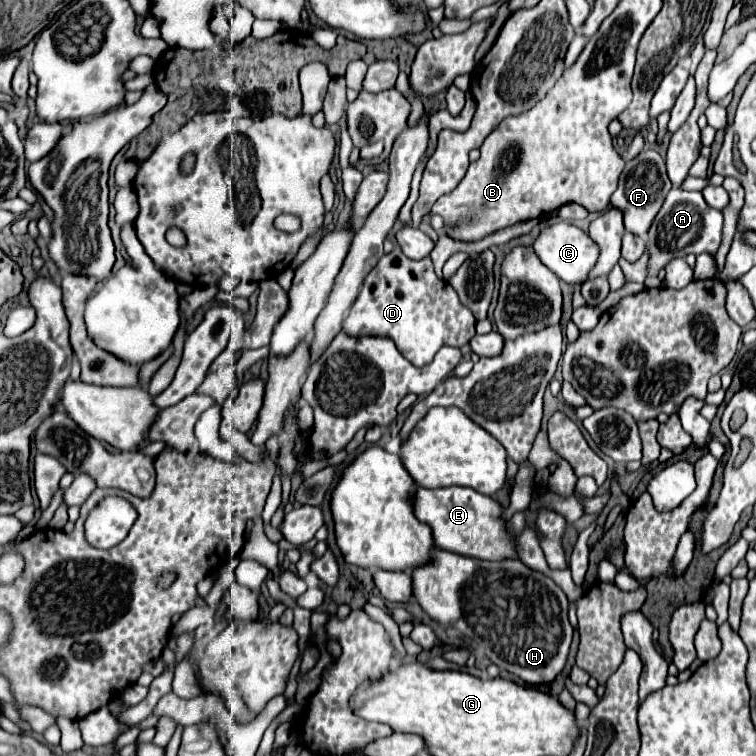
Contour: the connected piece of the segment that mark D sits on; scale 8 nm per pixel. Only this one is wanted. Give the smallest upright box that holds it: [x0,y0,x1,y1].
[343,246,475,366]

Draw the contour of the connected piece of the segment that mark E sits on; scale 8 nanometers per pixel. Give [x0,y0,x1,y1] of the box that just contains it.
[413,488,517,560]

